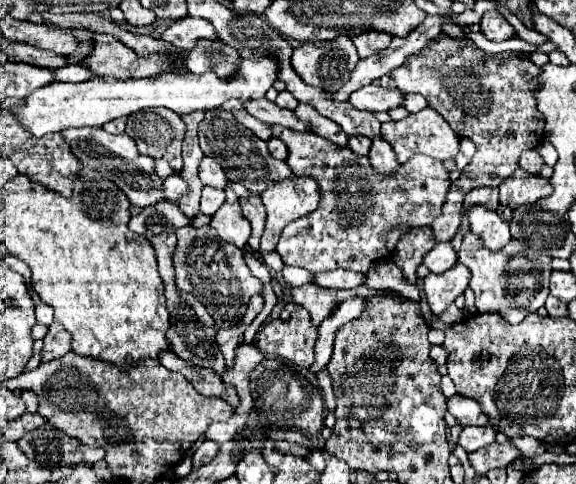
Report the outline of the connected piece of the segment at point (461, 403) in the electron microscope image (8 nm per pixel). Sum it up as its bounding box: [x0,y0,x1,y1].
[447,396,489,426]

